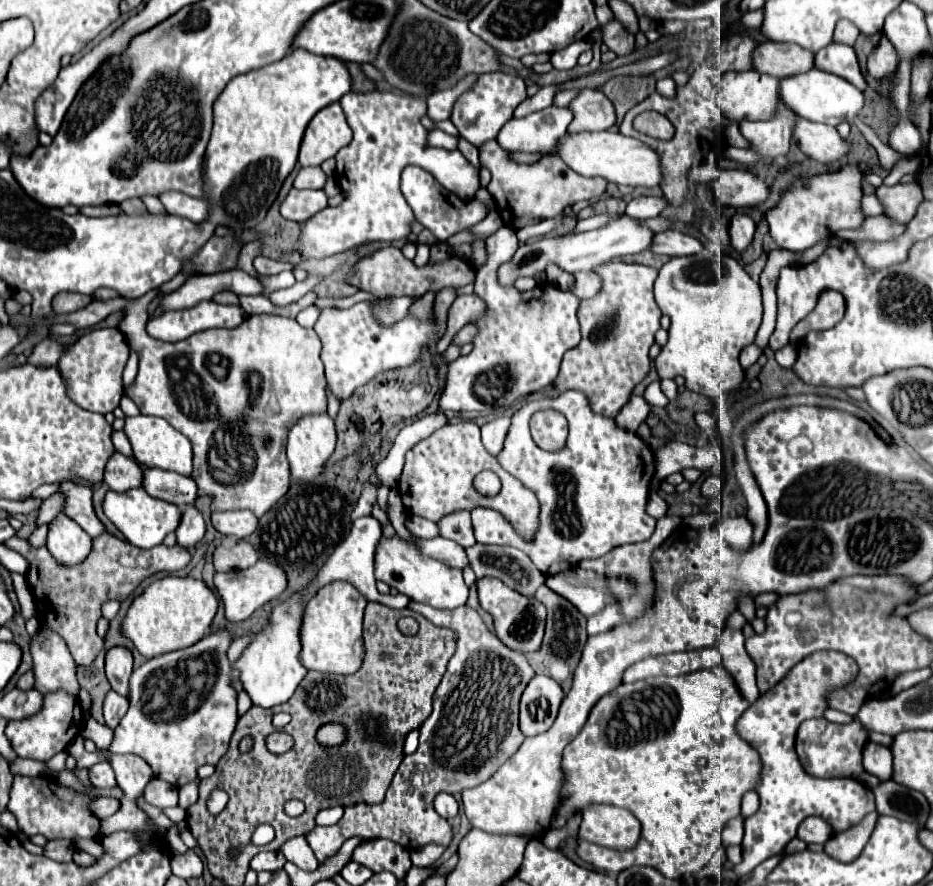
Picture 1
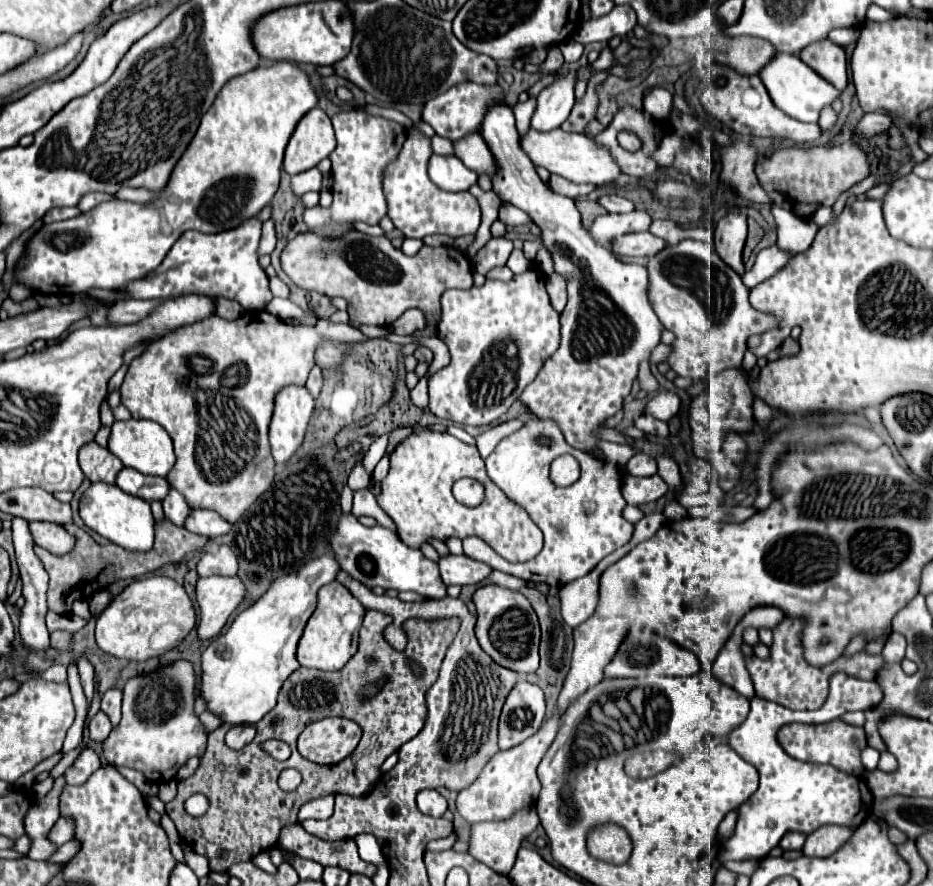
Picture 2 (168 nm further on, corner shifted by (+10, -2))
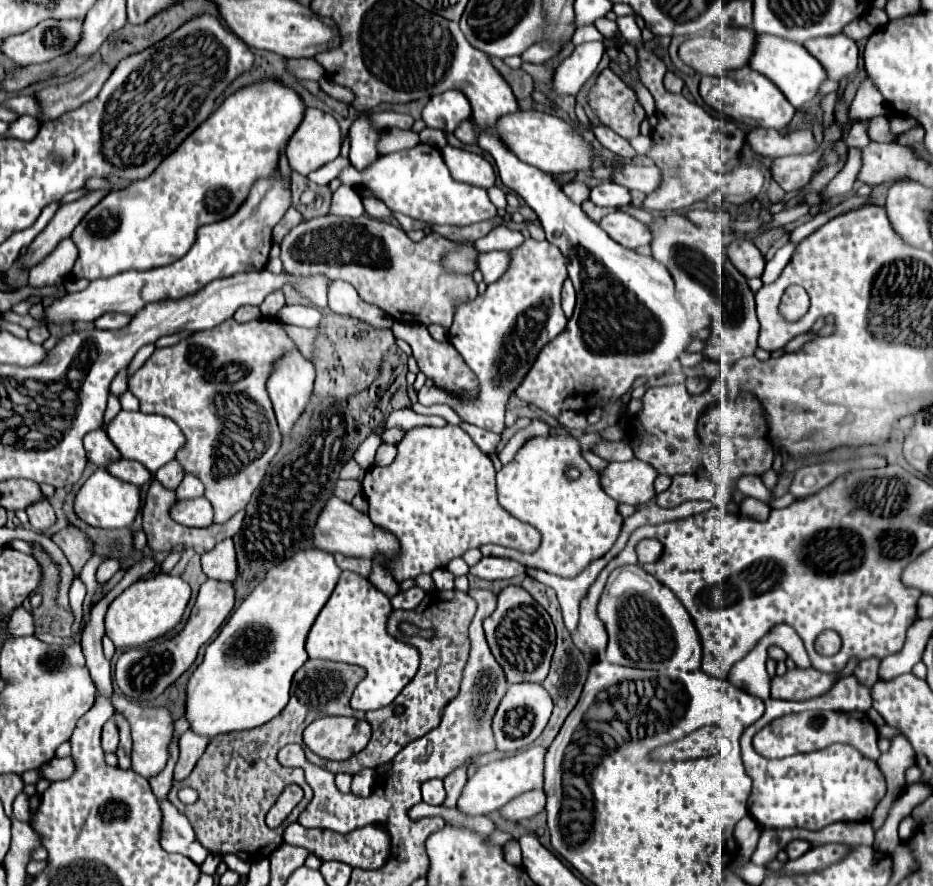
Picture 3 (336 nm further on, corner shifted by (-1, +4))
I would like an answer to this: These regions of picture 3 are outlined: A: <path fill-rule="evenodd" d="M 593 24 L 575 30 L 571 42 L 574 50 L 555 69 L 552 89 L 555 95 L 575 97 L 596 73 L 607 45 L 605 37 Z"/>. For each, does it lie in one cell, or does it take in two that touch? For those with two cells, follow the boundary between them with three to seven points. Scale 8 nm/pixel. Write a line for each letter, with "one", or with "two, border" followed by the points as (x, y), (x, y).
A: two, border (605, 42), (583, 42), (575, 47)

